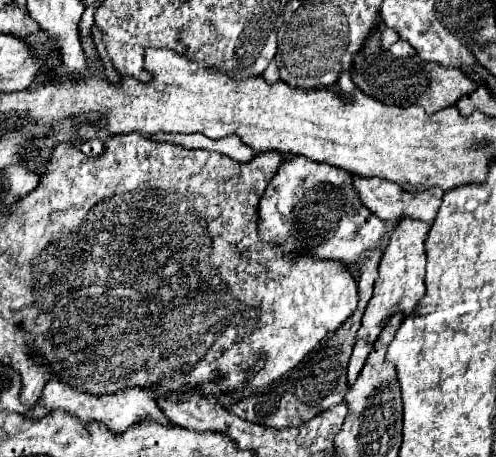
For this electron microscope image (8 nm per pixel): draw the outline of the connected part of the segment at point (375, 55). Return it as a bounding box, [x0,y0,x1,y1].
[353,24,477,114]

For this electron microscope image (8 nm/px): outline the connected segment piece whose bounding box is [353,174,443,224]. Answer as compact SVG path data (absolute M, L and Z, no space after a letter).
M353 174L353 186L355 186L355 192L359 194L361 204L365 204L375 216L379 216L381 220L387 220L387 222L397 222L401 216L411 216L411 218L431 224L437 216L441 196L443 196L443 190L437 186L429 188L425 192L405 192L393 182L385 182L381 178L363 178L357 174Z

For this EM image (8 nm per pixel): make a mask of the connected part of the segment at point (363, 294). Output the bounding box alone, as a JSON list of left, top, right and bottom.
[227,248,383,428]

